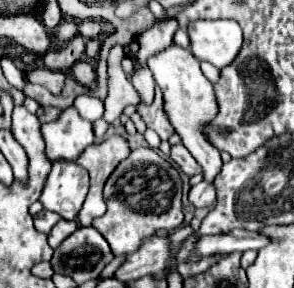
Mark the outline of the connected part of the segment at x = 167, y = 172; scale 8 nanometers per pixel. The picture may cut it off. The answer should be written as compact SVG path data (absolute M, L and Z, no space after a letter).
M137 148L125 158L105 184L107 212L93 222L93 228L109 242L115 256L135 252L143 240L157 230L175 230L183 222L179 172L153 148Z

